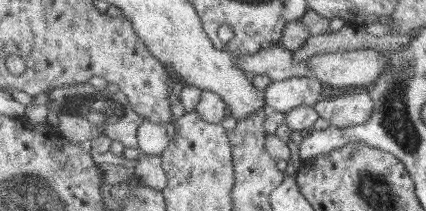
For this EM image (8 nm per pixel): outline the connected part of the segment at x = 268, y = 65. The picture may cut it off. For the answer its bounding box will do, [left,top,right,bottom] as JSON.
[236,45,314,81]

